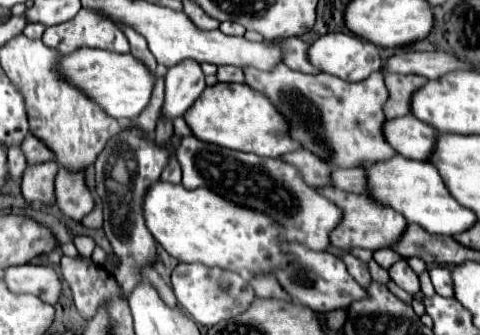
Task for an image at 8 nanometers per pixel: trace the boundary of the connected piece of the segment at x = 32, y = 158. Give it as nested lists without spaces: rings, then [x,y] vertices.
[[[28,134],[28,136],[24,138],[22,152],[24,152],[24,156],[26,156],[28,166],[36,166],[36,164],[42,164],[42,162],[50,162],[50,160],[54,160],[52,152],[50,152],[40,140],[36,140],[36,136],[32,136],[32,134]]]

